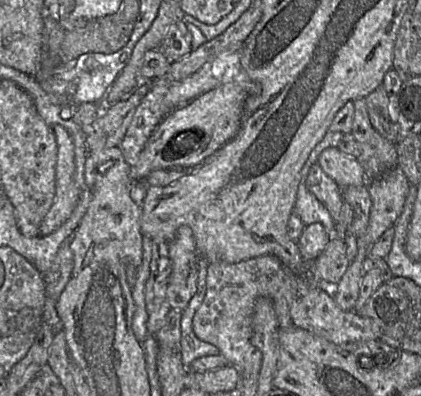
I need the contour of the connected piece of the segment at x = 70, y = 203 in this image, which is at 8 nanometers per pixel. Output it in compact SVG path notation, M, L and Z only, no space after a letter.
M55 124L52 131L57 143L56 192L53 204L39 225L39 235L56 231L72 214L81 190L75 180L75 144L67 129Z

